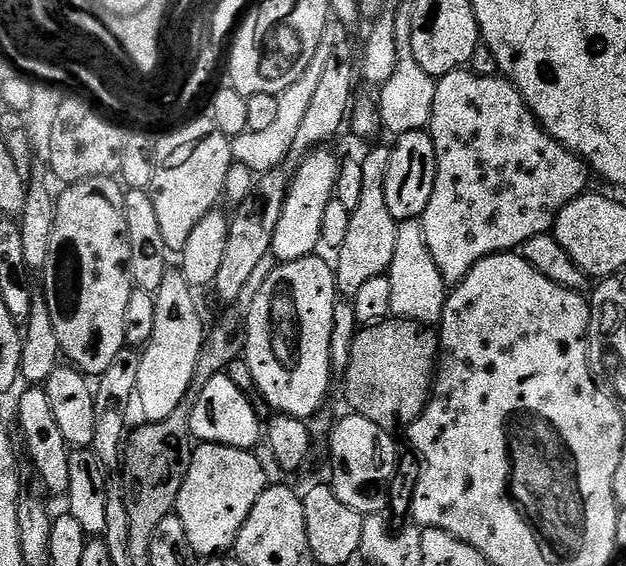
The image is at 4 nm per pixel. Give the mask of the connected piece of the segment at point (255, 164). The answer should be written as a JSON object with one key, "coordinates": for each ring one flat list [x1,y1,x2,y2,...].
{"coordinates":[[335,31,325,32,318,50,314,54,314,62,306,66,306,74,294,82,294,86,286,86,286,90,278,96,278,111,276,120,267,130,261,132,243,132,240,136,231,137,232,158,235,163,246,166,254,174,273,172,275,168,281,167,289,159,284,153,284,128,298,128,302,126,302,117,306,114,314,93,318,90,318,81,322,79,322,73,326,70,326,62,330,59,330,50,334,50,338,36]]}

